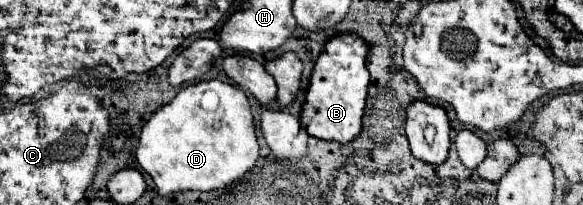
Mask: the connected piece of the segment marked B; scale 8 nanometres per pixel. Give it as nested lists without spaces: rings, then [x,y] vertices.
[[[339,33],[325,43],[321,55],[315,61],[311,81],[305,93],[305,103],[299,115],[303,129],[311,137],[349,143],[359,135],[369,87],[369,71],[365,67],[365,57],[367,43],[355,33]]]

